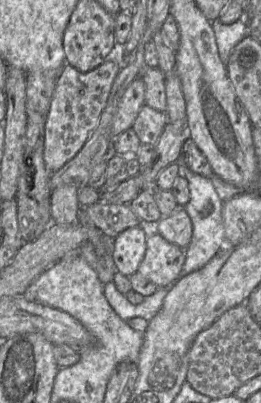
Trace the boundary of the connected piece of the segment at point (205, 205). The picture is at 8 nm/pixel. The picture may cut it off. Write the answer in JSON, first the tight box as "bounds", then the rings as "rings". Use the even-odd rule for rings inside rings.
{"bounds":[176,160,244,276],"rings":[[[180,160],[176,163],[179,163],[180,176],[187,179],[190,191],[189,202],[184,206],[192,222],[192,238],[185,249],[185,261],[180,274],[180,276],[185,276],[206,265],[224,246],[226,238],[222,220],[223,201],[231,199],[244,191],[225,182],[217,175],[207,178],[192,172]]]}

